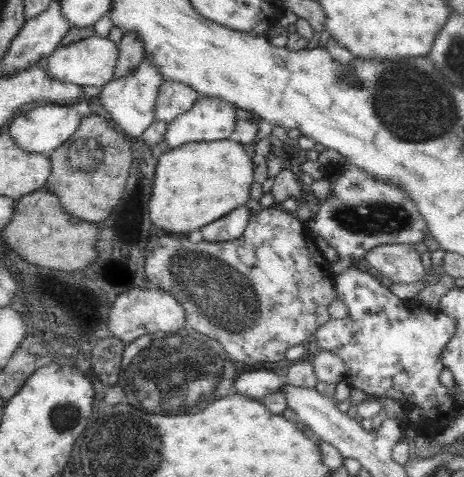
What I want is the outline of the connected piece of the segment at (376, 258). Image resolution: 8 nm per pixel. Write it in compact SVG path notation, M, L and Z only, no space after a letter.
M381 244L368 250L363 258L368 260L370 267L393 283L412 284L429 278L420 254L411 244Z

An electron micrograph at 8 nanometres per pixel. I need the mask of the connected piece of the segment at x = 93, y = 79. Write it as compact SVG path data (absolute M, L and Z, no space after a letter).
M96 35L68 46L60 45L46 60L48 62L46 66L49 75L63 83L104 88L117 76L119 60L121 60L121 46L110 37Z

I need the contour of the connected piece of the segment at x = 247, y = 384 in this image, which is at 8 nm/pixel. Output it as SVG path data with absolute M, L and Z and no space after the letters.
M262 368L256 372L243 372L237 379L236 394L260 401L268 394L282 391L282 380L274 372Z

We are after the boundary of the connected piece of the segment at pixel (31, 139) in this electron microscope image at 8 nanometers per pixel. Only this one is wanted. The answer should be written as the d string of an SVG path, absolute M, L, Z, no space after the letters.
M50 104L39 106L23 113L18 118L13 119L10 133L21 147L27 151L47 154L53 157L53 154L65 145L80 129L83 123L83 115L79 112L80 107L75 105Z

